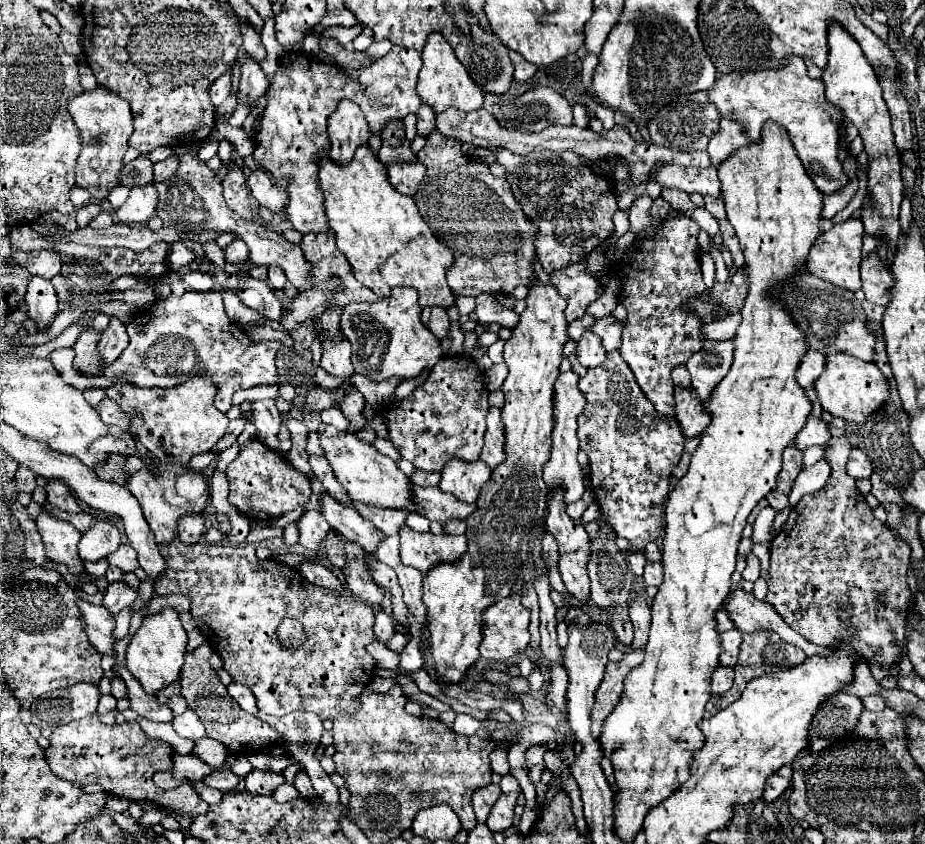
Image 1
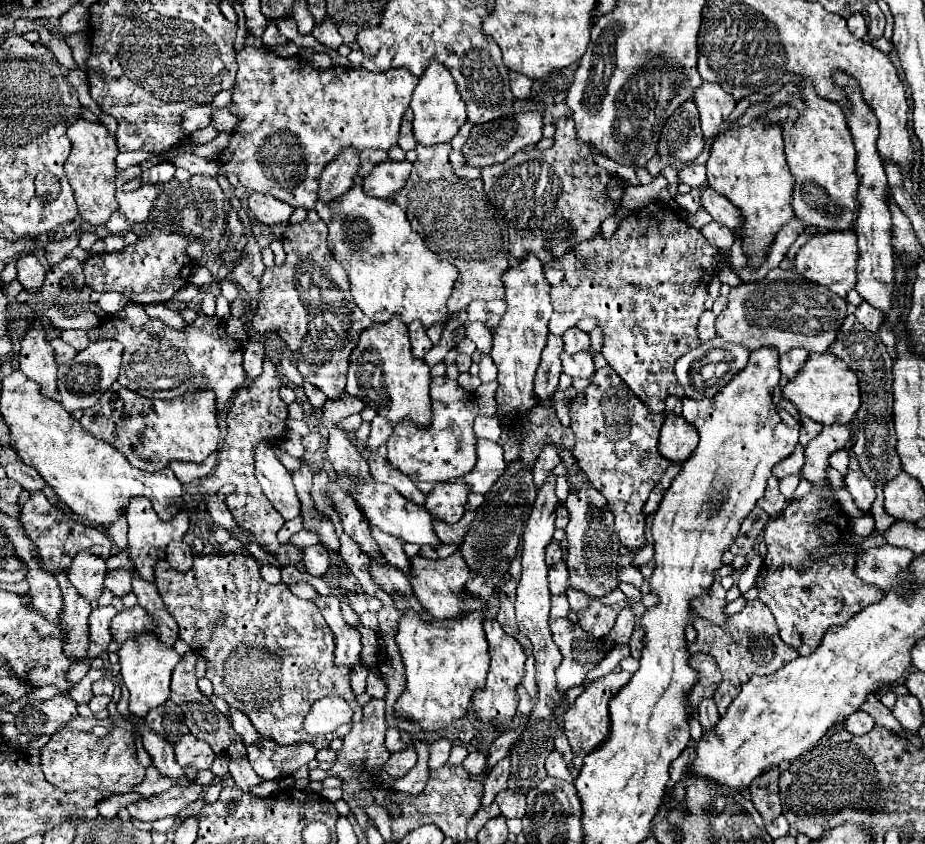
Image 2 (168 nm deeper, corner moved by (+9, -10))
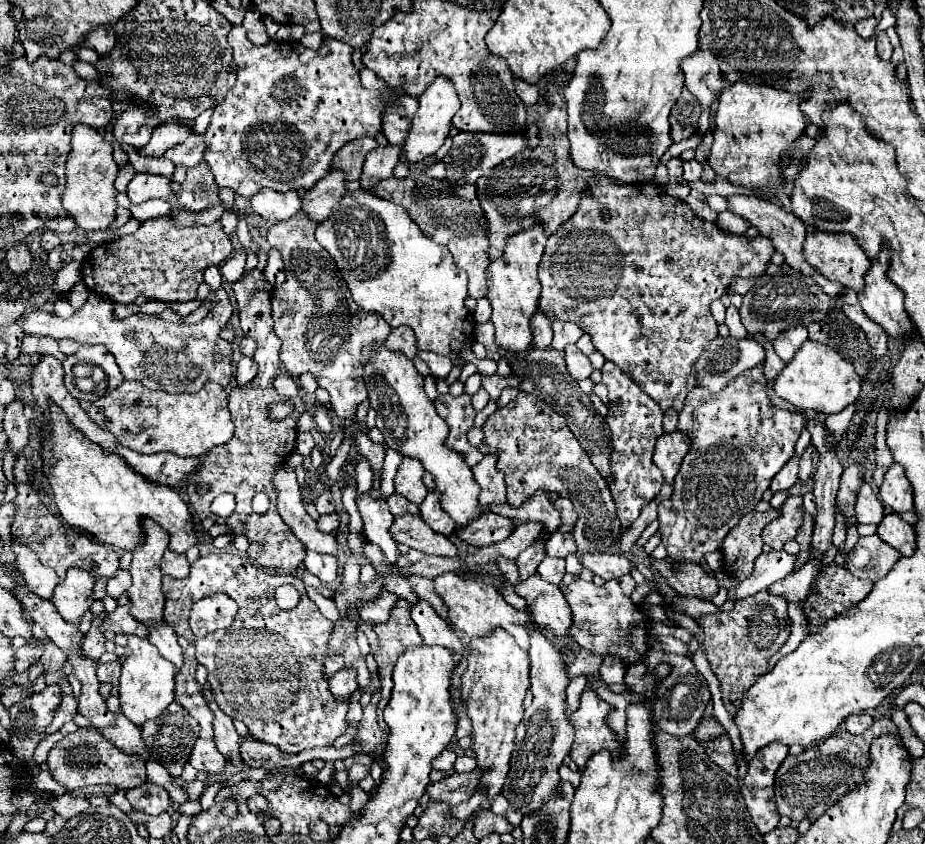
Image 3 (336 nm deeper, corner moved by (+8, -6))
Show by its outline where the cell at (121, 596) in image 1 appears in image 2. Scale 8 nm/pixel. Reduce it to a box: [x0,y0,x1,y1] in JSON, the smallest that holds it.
[88,605,118,659]

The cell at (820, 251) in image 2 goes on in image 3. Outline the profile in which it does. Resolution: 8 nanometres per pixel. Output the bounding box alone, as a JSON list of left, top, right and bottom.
[803,231,871,291]

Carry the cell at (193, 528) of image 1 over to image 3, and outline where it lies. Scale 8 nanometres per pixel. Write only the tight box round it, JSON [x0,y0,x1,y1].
[161,551,189,579]

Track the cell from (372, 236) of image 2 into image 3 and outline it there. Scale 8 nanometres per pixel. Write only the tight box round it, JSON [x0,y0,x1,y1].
[315,189,479,365]

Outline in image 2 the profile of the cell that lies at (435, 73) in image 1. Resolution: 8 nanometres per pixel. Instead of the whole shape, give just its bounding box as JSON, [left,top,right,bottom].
[410,63,466,147]

